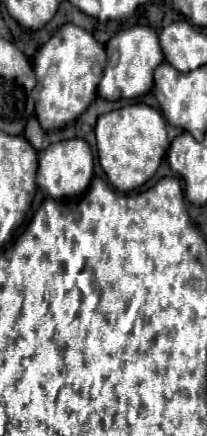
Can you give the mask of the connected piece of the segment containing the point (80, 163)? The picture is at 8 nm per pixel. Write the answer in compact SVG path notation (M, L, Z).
M68 139L68 141L52 143L46 151L40 153L36 183L52 199L78 197L78 195L86 193L90 179L92 179L92 173L94 173L94 159L92 159L90 145L84 139Z

